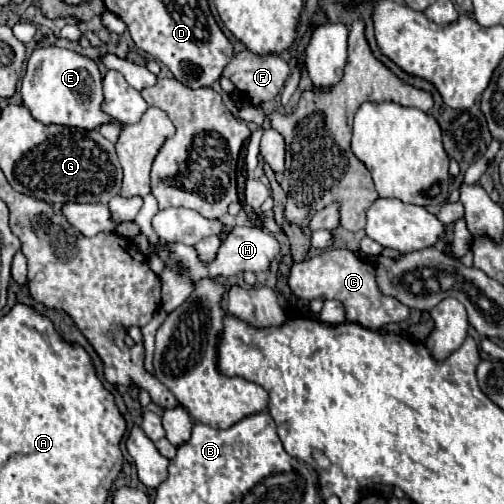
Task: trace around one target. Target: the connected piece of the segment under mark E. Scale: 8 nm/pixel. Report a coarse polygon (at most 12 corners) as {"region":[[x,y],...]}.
{"region":[[37,47],[23,105],[45,125],[109,123],[95,61]]}

